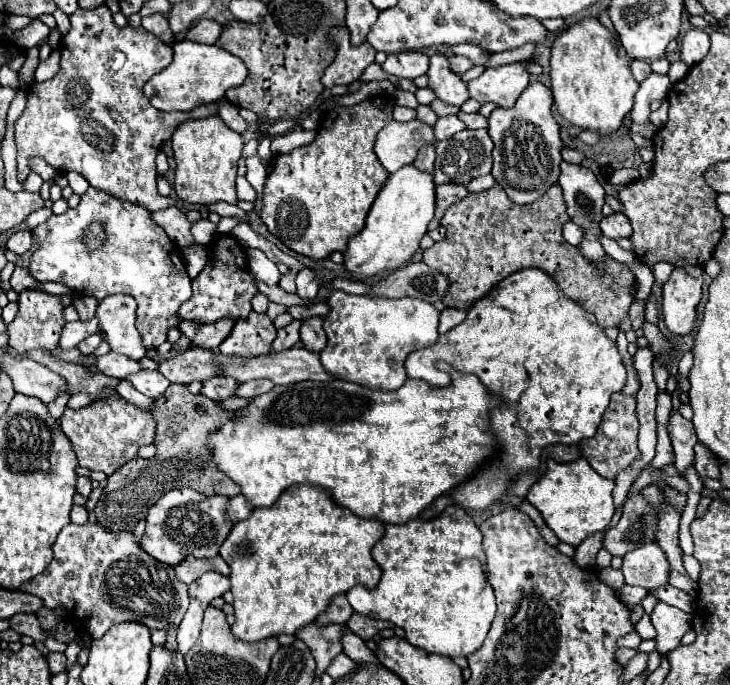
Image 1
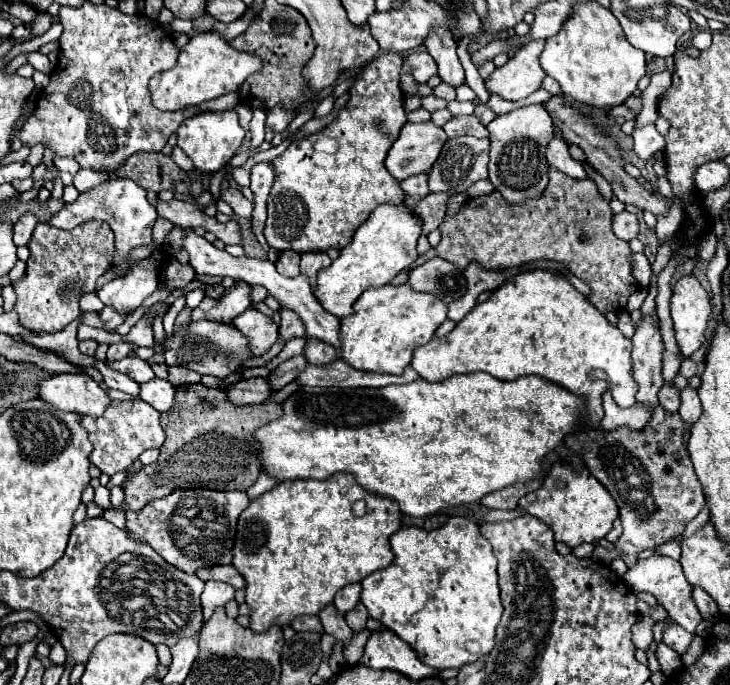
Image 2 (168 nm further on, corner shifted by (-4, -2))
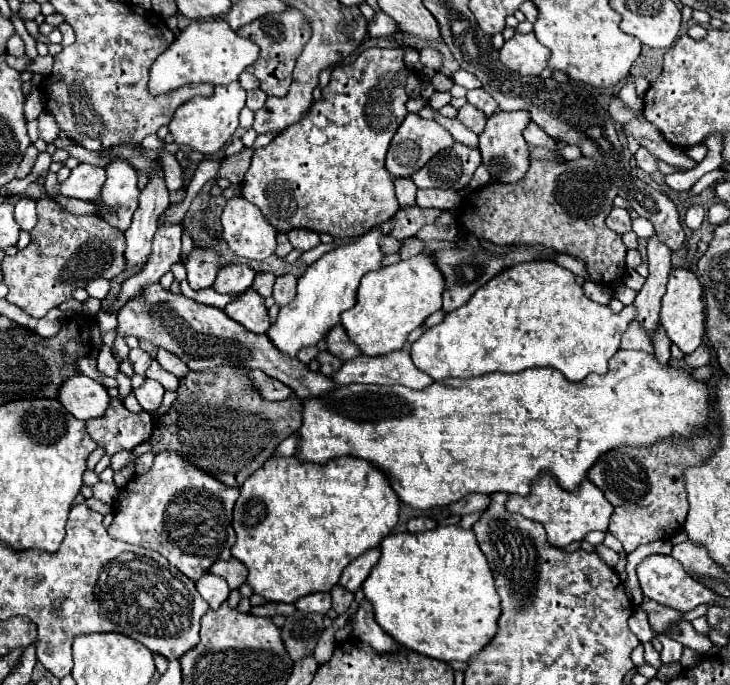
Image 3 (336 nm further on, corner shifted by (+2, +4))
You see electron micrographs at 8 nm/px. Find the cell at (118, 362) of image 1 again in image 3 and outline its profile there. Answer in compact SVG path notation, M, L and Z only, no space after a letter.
M137 347L137 349L131 349L131 351L129 351L129 361L131 361L135 373L145 377L145 371L147 371L147 367L149 367L149 363L151 363L151 357L149 357L143 349Z

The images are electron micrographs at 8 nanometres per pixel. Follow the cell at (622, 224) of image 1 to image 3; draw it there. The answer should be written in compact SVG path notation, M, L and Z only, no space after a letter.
M613 207L611 213L607 215L607 227L613 229L615 233L623 235L627 231L631 231L631 217L627 213L627 209L621 209L621 207Z

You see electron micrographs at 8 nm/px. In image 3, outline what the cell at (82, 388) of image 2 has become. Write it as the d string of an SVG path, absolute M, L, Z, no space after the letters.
M73 375L59 389L59 401L63 407L81 421L101 417L109 407L107 389L91 377Z

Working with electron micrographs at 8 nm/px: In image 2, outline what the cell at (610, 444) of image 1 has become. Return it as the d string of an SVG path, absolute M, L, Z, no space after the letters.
M657 407L643 431L619 427L619 431L597 431L597 435L591 437L591 429L585 429L579 431L579 435L569 435L565 445L583 457L591 475L597 477L615 499L623 525L623 535L615 547L623 553L623 561L629 567L635 565L637 553L655 549L681 535L685 525L695 519L705 505L703 489L695 479L685 447L685 423L679 413Z

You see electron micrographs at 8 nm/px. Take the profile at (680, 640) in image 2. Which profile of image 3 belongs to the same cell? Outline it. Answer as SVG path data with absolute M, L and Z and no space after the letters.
M657 635L657 639L661 641L663 645L663 651L661 651L661 661L667 665L667 663L673 663L673 661L679 661L681 657L681 651L683 651L683 645L673 641L669 635Z

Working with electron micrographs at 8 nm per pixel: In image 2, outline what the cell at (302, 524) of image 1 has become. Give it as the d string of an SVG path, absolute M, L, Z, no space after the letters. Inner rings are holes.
M335 473L335 475L331 475L329 479L323 479L323 481L283 481L283 483L277 483L271 491L267 491L267 493L259 495L257 499L253 499L249 503L249 507L241 513L239 525L237 525L237 535L235 535L235 545L233 545L233 565L241 571L241 575L247 581L247 587L245 587L247 597L245 597L245 601L253 609L249 627L255 633L261 633L261 631L267 631L267 627L271 627L271 625L285 627L285 625L291 623L291 619L295 619L299 615L317 615L321 611L321 607L333 603L333 597L335 597L335 593L339 589L343 589L349 583L363 581L369 573L373 573L377 569L383 569L393 561L393 551L391 551L391 545L389 545L389 537L395 531L399 531L399 527L401 527L399 505L393 503L393 499L385 499L385 497L379 497L379 495L373 495L373 493L365 491L363 487L359 487L359 483L355 481L355 477L351 473ZM355 501L365 501L365 505L367 505L365 515L357 517L353 513L353 503Z

